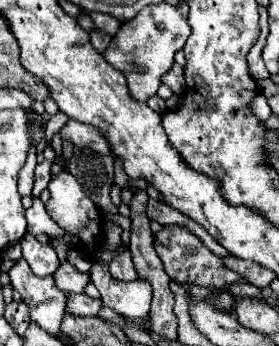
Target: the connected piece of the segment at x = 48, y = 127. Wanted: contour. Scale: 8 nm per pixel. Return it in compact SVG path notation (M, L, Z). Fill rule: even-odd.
M62 112L50 116L50 120L48 120L44 125L44 134L48 145L50 145L52 136L54 136L54 134L56 134L56 132L58 132L58 130L68 122L68 120L70 120L70 118L68 118L66 114L62 114Z

